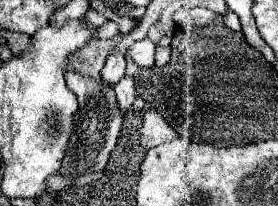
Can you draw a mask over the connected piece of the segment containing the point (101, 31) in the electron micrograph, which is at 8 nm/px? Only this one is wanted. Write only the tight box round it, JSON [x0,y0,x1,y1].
[96,20,120,40]

